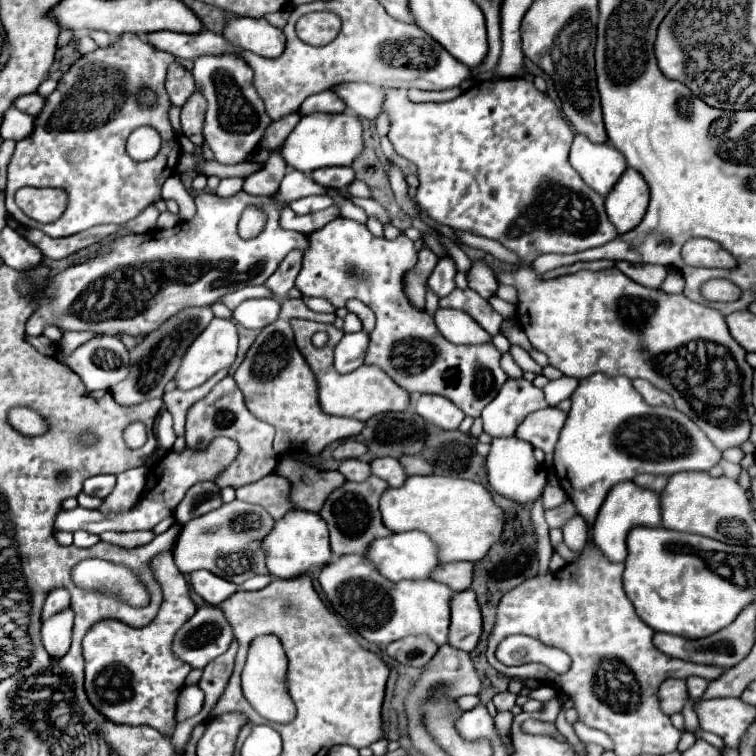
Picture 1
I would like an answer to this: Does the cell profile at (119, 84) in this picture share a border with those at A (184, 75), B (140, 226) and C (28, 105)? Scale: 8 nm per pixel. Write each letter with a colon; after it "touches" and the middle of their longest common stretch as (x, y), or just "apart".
A: touches (165, 81)
B: touches (139, 213)
C: touches (43, 107)

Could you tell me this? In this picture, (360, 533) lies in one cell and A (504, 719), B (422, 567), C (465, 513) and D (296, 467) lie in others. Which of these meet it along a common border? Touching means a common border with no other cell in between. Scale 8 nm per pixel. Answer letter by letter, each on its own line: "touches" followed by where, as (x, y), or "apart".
A: apart
B: touches (377, 539)
C: touches (380, 512)
D: touches (330, 494)

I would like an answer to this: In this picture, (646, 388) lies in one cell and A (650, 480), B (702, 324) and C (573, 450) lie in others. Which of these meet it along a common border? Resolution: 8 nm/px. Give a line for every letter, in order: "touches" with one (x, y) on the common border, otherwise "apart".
A: apart
B: touches (657, 387)
C: touches (644, 399)

